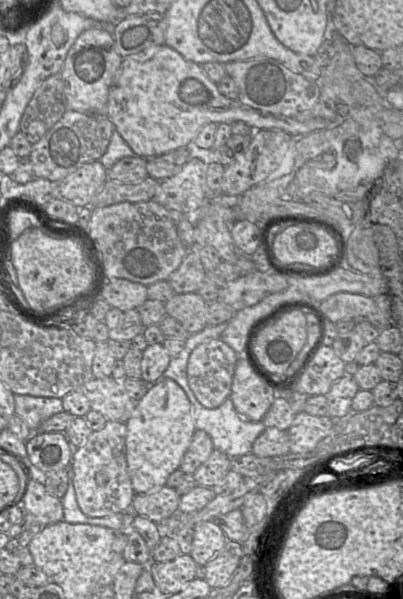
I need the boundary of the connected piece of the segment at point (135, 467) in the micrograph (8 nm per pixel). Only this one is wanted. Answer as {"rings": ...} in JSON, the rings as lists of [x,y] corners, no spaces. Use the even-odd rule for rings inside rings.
{"rings":[[[161,378],[149,385],[125,424],[126,460],[133,490],[135,494],[154,492],[165,486],[170,474],[180,468],[196,431],[190,401],[174,380]]]}

